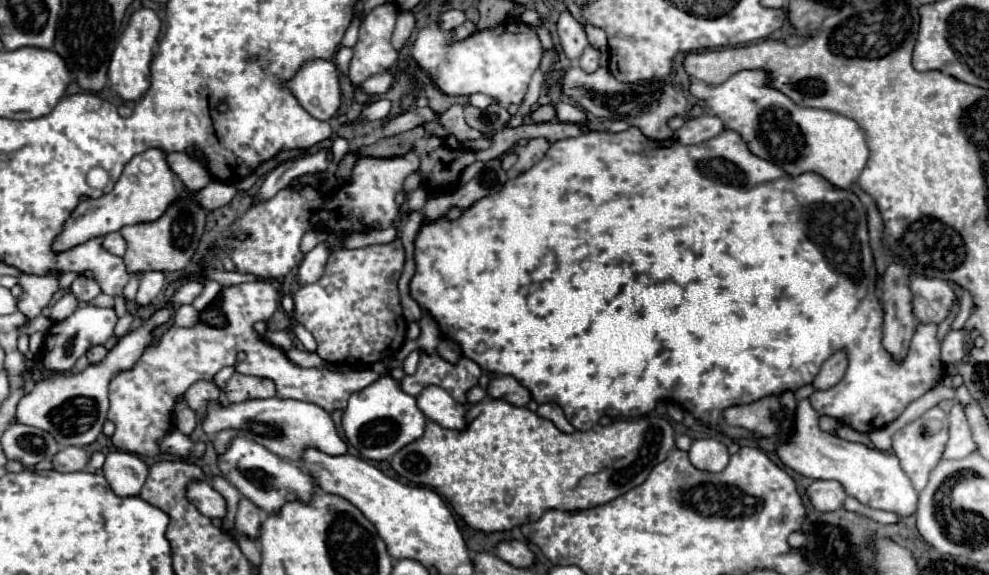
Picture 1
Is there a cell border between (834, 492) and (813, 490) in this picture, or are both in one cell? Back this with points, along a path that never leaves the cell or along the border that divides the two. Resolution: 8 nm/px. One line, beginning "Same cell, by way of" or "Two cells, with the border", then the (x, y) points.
Same cell, by way of (812, 493)

